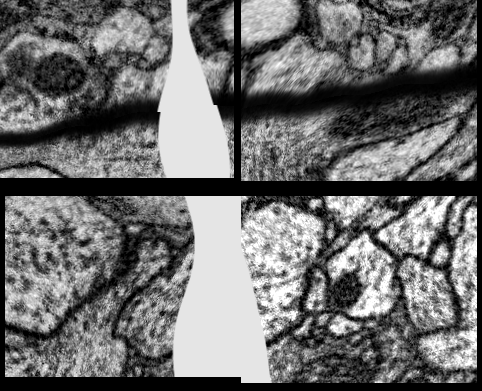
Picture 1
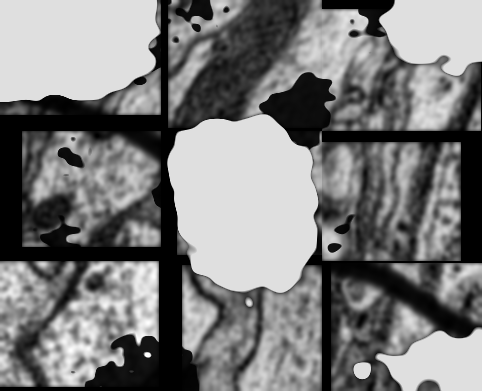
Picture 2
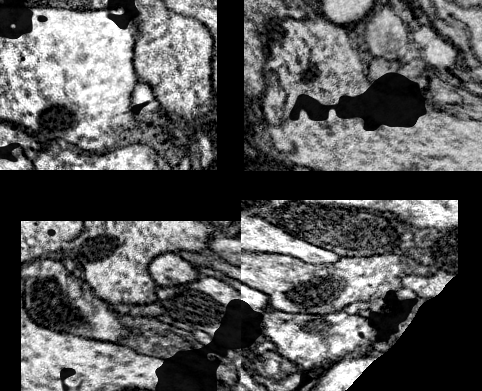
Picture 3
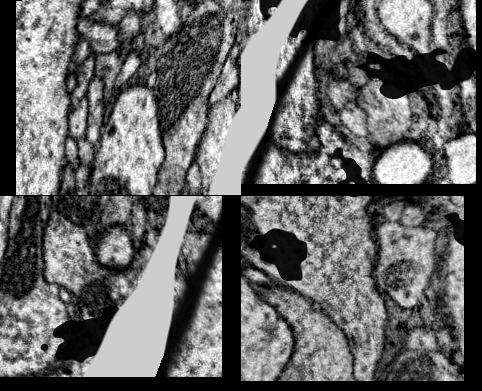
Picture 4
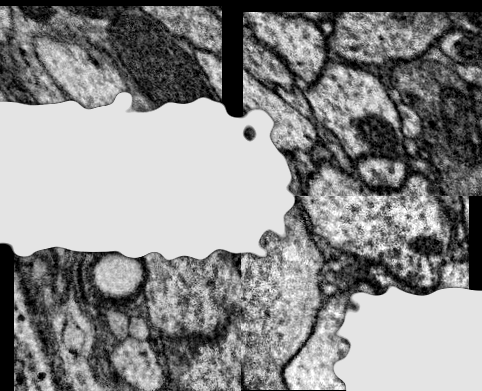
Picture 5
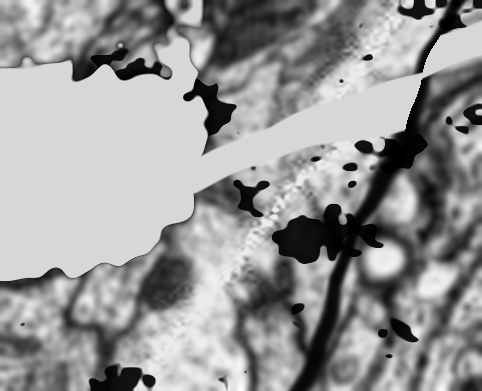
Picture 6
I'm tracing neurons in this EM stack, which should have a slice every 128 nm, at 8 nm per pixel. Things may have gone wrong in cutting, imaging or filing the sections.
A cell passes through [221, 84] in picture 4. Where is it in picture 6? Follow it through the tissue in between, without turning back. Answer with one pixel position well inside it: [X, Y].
[304, 56]

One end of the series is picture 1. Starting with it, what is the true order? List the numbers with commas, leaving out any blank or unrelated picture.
1, 5, 2, 3, 6, 4

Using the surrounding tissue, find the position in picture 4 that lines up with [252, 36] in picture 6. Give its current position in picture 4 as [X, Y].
[186, 73]

